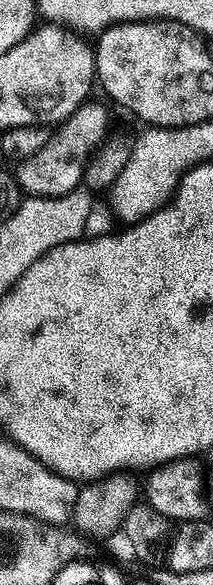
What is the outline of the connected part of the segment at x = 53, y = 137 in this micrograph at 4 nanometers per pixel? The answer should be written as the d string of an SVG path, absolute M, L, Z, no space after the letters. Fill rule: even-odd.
M86 100L85 104L46 136L43 147L39 147L35 155L31 155L16 166L17 181L30 198L62 197L84 182L85 169L89 166L89 161L105 145L110 136L108 134L110 106L100 105L99 102L93 100Z

